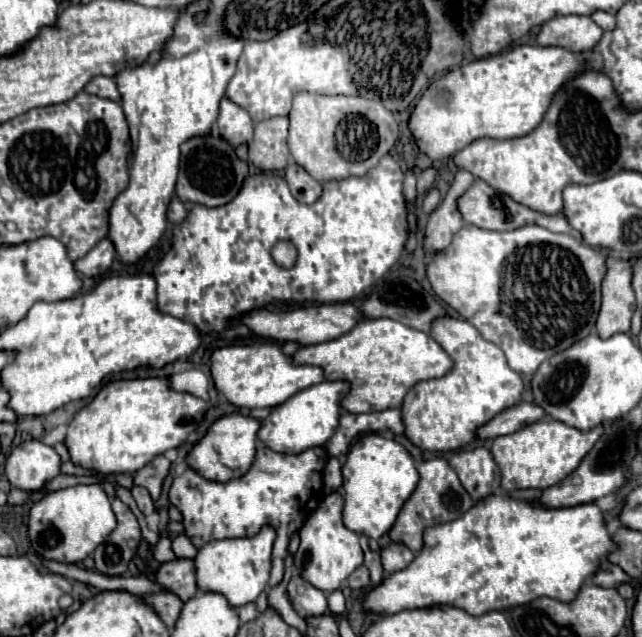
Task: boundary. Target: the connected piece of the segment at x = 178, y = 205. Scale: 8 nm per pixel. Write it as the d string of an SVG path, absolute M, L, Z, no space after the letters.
M174 195L172 201L170 201L170 205L168 205L168 221L170 221L170 223L180 223L180 221L184 221L184 217L186 217L186 207L184 207L184 203Z

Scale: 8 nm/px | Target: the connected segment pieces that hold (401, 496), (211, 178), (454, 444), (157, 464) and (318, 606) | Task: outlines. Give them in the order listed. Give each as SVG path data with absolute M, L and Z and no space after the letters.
M368 433L362 435L348 451L346 463L342 465L342 475L344 475L344 511L342 511L342 519L344 525L348 529L352 529L358 535L366 535L370 539L380 539L382 535L386 535L390 531L390 527L396 521L396 515L400 511L400 507L404 505L404 501L410 497L410 493L414 491L416 483L418 483L418 471L414 467L414 461L410 457L410 453L396 441L386 439L378 433Z
M218 133L196 135L184 141L180 151L182 155L176 181L176 195L182 201L192 201L204 207L220 207L230 203L238 195L248 175L248 163L236 155L234 147L226 139L222 139Z
M452 315L438 317L428 335L450 355L454 367L444 377L420 381L406 393L400 407L404 433L420 449L452 451L474 441L476 427L520 403L524 385L520 375L508 367L502 349L486 341L468 321Z
M164 455L154 457L148 465L144 465L144 469L134 473L134 485L148 489L152 499L158 499L160 489L162 489L162 481L168 475L168 469L170 469L170 461Z
M298 575L292 577L288 583L288 599L290 599L294 611L304 619L324 615L328 609L326 593L308 585L308 581L304 581Z

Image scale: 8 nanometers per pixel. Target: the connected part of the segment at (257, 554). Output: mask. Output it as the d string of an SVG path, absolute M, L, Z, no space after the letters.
M264 527L256 537L250 539L222 539L210 541L194 557L196 583L200 591L220 593L228 603L238 609L246 603L254 603L256 597L264 591L270 575L270 555L276 533L272 527Z

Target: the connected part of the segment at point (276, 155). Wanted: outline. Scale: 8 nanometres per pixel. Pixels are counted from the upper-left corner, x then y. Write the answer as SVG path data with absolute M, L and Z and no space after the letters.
M272 117L256 123L254 139L248 143L248 161L262 171L280 171L288 165L288 117Z

